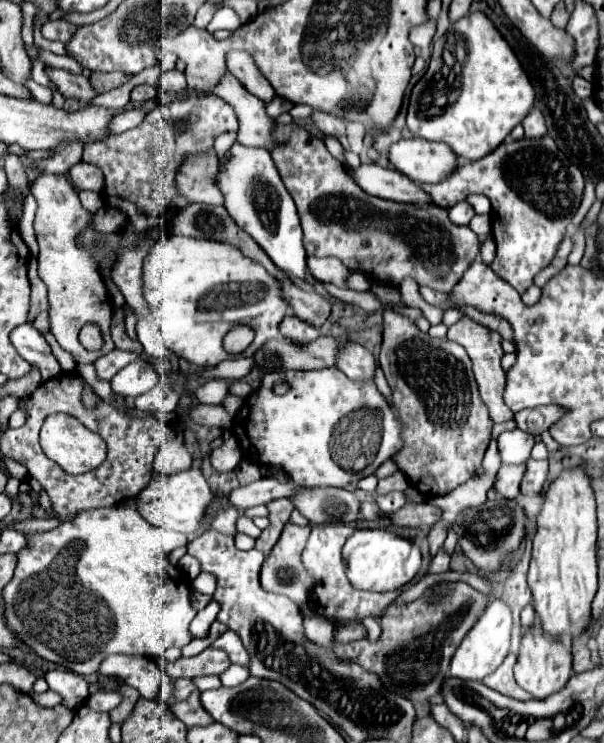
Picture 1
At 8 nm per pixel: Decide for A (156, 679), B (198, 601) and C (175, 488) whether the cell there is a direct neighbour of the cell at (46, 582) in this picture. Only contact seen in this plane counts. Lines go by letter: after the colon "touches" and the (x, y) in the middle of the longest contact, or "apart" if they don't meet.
A: touches (121, 653)
B: touches (190, 601)
C: touches (144, 517)

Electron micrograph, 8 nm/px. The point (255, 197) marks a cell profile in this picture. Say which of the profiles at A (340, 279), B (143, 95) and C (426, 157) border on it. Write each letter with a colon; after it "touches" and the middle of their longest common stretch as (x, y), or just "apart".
A: touches (305, 261)
B: apart
C: apart

